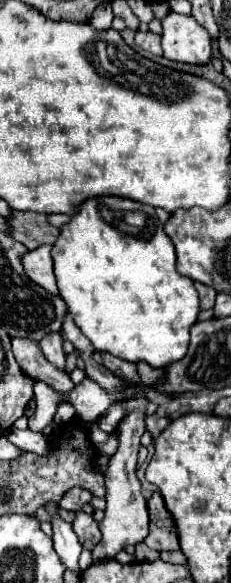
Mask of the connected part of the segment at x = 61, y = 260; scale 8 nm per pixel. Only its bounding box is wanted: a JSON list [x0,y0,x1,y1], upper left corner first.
[52,195,200,369]

